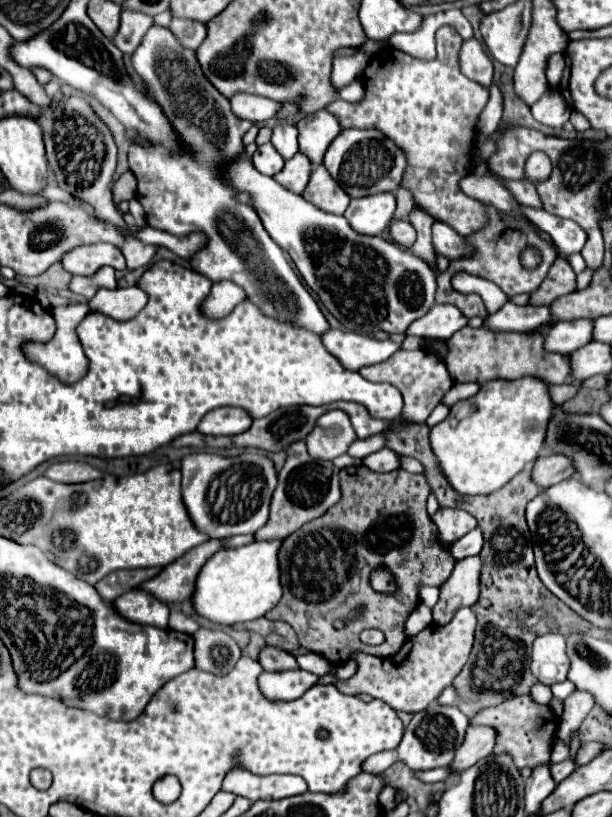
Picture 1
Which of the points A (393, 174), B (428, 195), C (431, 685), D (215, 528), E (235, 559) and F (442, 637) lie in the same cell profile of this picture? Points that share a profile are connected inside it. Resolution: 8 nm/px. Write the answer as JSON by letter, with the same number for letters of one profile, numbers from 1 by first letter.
{"A":1,"B":2,"C":3,"D":4,"E":5,"F":3}

